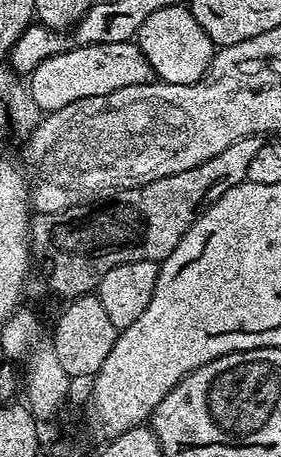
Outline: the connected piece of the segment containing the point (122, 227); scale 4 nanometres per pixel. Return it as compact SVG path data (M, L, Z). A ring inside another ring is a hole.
M248 135L235 145L227 145L223 153L203 161L203 165L195 165L195 169L183 169L183 173L171 173L171 177L159 177L142 187L123 187L106 194L102 203L97 201L81 201L76 205L66 205L59 211L47 211L38 214L29 225L29 242L35 248L35 263L41 266L45 274L45 287L61 301L78 299L81 295L96 292L99 281L115 265L127 265L131 261L151 261L160 264L183 241L187 229L191 229L203 208L211 206L227 189L246 182L247 165L251 165L251 157L259 153L263 142L260 135Z

